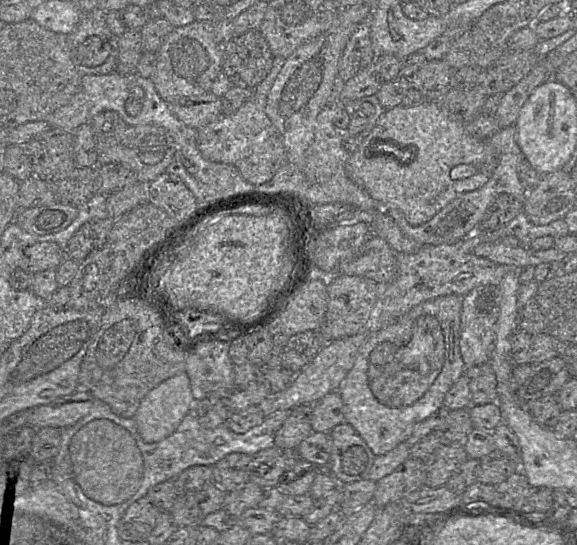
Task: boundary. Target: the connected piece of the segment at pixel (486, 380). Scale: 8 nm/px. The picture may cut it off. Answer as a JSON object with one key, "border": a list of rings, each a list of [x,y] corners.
{"border":[[[489,363],[465,368],[468,378],[471,404],[497,402],[497,381]]]}

